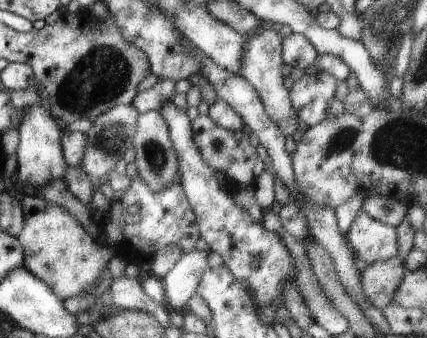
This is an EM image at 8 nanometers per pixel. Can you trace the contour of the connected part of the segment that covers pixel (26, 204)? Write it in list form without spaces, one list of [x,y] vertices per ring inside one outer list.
[[[25,195],[19,203],[24,213],[25,225],[17,239],[22,241],[26,255],[25,267],[28,271],[48,283],[60,299],[84,298],[92,294],[108,259],[116,256],[118,248],[98,245],[98,242],[82,229],[80,219],[76,219],[76,215],[72,215],[67,208],[59,204],[49,203],[46,199],[34,195]]]

